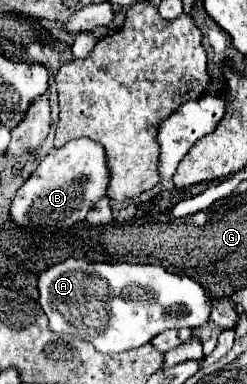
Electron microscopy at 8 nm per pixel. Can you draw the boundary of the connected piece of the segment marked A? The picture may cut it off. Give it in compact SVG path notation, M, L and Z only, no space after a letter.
M75 258L59 262L39 276L39 304L49 318L51 332L77 336L93 344L99 352L125 352L131 348L139 348L151 342L153 336L157 336L159 332L171 328L201 328L209 322L213 308L213 300L207 298L201 284L197 284L189 276L173 274L159 264L99 264Z

